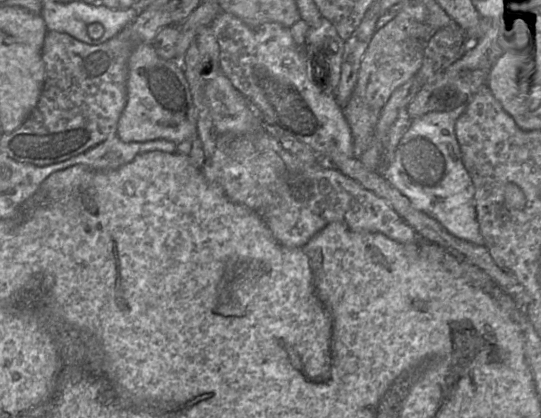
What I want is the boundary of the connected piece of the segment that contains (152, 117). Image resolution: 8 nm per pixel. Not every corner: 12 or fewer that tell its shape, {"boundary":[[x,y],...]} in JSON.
{"boundary":[[133,48],[122,142],[197,134],[182,66]]}

